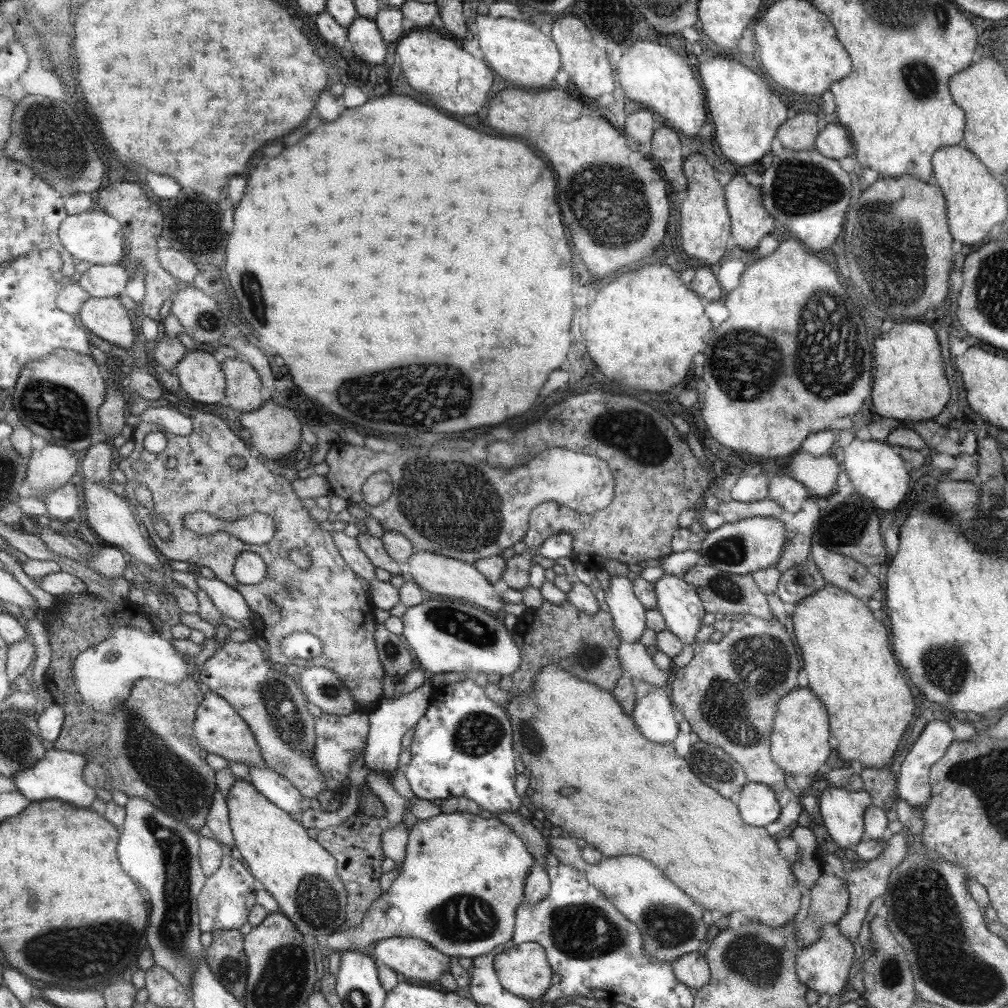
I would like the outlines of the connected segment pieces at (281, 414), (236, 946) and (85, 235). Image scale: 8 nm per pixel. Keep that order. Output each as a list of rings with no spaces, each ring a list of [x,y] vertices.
[[[272,400],[264,402],[264,406],[260,406],[258,410],[252,412],[242,412],[240,416],[240,424],[250,431],[253,448],[257,452],[269,460],[271,463],[280,461],[288,466],[288,460],[292,458],[292,452],[298,452],[298,444],[300,444],[300,422],[294,416],[290,406],[282,406],[274,403]]]
[[[239,929],[213,930],[213,941],[204,951],[211,970],[241,1003],[247,997],[250,964],[244,948],[246,936]]]
[[[95,209],[82,214],[69,215],[61,226],[61,239],[67,250],[79,261],[93,265],[120,265],[124,250],[125,232],[122,223],[104,210]]]

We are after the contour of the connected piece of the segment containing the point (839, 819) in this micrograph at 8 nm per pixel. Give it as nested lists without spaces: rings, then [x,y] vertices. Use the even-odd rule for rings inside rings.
[[[828,784],[819,798],[823,823],[838,846],[850,849],[864,840],[864,817],[866,808],[871,804],[871,796],[864,790],[849,791]]]

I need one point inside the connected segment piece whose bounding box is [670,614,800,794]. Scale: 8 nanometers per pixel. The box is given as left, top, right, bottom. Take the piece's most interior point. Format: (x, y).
(728, 694)

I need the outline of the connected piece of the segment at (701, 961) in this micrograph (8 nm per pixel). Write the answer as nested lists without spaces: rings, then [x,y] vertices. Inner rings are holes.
[[[699,951],[684,954],[670,963],[675,968],[679,981],[691,987],[692,990],[702,989],[706,983],[710,982],[709,964],[706,957]]]

